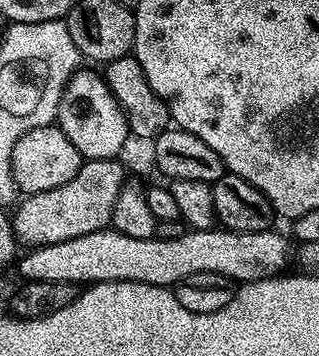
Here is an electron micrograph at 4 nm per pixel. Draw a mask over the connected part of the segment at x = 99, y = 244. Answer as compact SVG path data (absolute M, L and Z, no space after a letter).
M221 226L187 230L180 238L128 238L128 234L115 232L113 227L101 228L92 234L80 234L80 238L68 238L68 242L56 242L52 246L30 248L22 260L23 277L26 280L48 282L72 282L79 286L107 284L113 280L127 280L170 288L180 283L188 274L220 274L235 282L269 280L283 271L286 264L286 240L275 230L265 232L231 232Z

